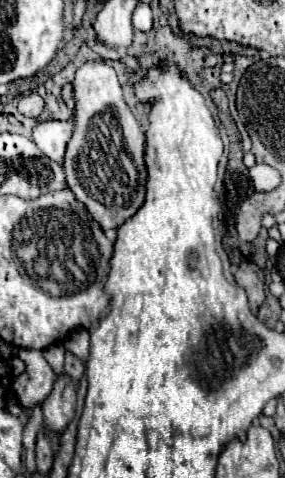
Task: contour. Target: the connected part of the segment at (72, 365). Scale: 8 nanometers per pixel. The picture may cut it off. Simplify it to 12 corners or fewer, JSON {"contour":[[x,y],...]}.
{"contour":[[71,351],[65,353],[65,373],[79,381],[83,361]]}

